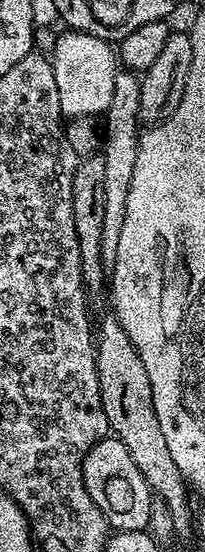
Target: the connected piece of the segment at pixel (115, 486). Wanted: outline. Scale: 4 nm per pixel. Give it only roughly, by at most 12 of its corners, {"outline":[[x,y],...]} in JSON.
{"outline":[[119,439],[87,453],[82,480],[114,531],[149,528],[150,486]]}

